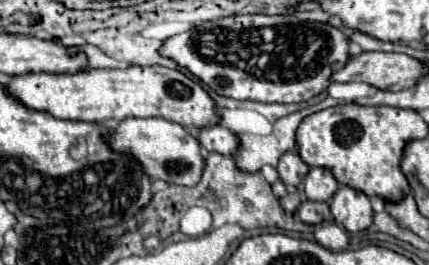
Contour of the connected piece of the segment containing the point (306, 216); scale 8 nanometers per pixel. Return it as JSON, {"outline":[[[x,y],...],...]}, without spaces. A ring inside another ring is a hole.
{"outline":[[[304,201],[298,209],[298,217],[302,223],[308,225],[318,225],[324,221],[330,221],[330,207],[328,203],[318,203],[318,201]]]}

